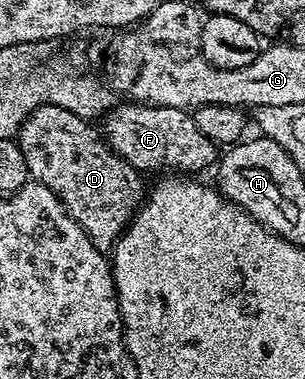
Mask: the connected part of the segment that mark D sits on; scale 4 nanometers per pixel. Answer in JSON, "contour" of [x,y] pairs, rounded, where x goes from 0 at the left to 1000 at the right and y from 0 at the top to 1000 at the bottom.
{"contour":[[[125,277],[102,301],[75,317],[56,354],[56,380],[69,409],[82,409],[82,441],[98,475],[131,478],[174,515],[193,520],[193,533],[220,549],[220,567],[236,573],[292,620],[305,652],[318,652],[338,670],[361,670],[390,623],[446,551],[475,528],[475,488],[459,449],[430,438],[410,420],[397,420],[351,385],[321,348],[295,340],[289,311],[259,309],[239,293],[184,277]]]}

